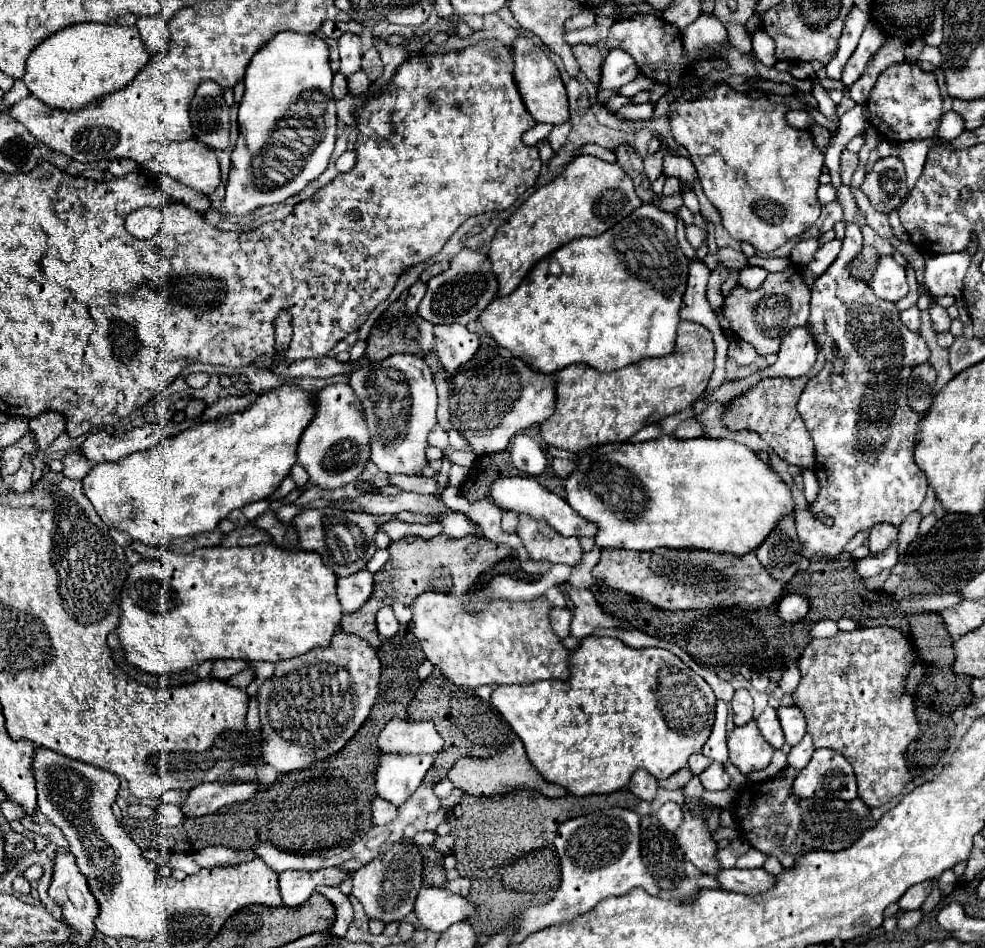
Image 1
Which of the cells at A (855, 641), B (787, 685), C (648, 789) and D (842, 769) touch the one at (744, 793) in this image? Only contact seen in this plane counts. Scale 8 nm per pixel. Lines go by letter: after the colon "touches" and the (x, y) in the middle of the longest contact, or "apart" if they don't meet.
A: touches (863, 802)
B: apart
C: apart
D: touches (816, 796)

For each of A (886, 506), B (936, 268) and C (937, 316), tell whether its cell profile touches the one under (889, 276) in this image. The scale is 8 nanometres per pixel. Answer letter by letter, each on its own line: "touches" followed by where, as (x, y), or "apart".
A: touches (876, 295)
B: apart
C: apart

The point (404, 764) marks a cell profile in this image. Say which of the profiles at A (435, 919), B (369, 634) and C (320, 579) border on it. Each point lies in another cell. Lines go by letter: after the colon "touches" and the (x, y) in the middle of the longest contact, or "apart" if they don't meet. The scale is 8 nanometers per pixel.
A: apart
B: apart
C: apart

